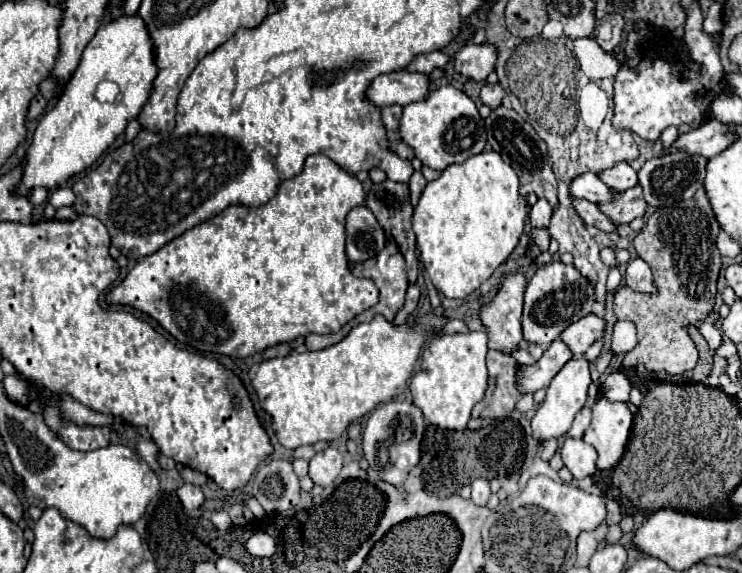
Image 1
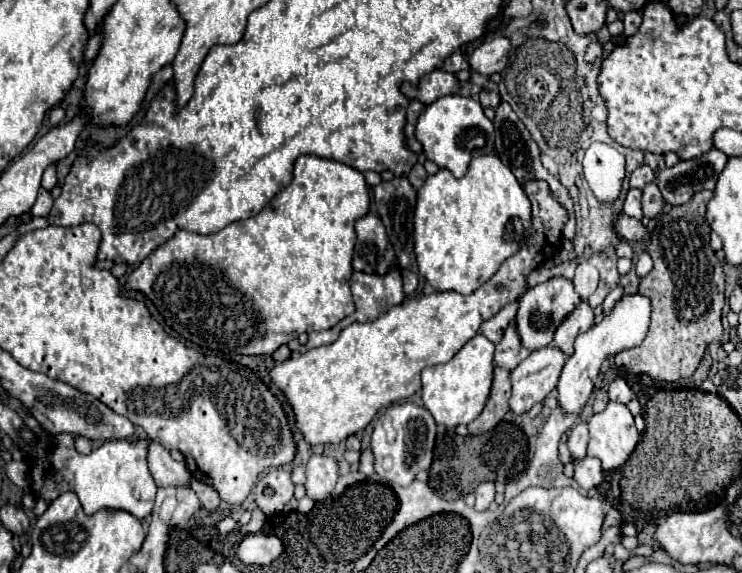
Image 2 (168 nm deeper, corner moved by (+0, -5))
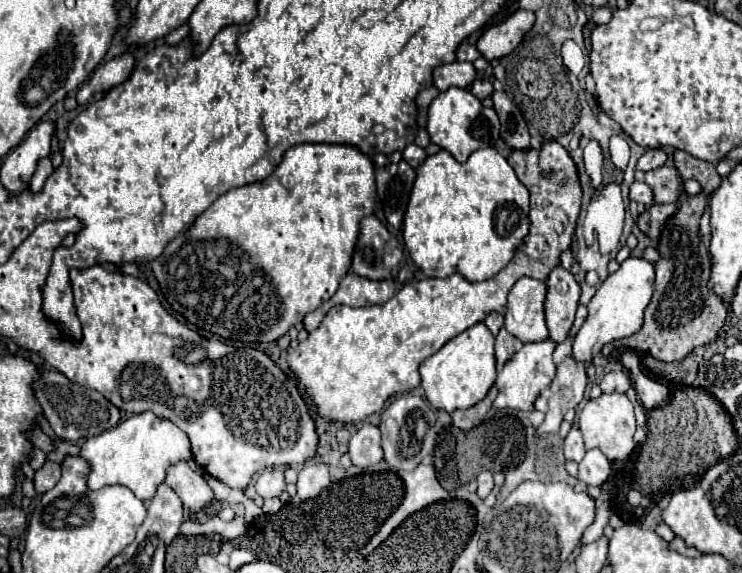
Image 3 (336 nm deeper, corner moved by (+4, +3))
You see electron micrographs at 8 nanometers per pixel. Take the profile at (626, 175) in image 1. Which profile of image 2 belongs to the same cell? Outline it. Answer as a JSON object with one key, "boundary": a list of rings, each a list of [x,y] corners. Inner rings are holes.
{"boundary":[[[642,164],[640,168],[636,168],[634,172],[632,172],[632,176],[630,176],[630,186],[632,188],[644,188],[648,182],[654,182],[656,180],[656,174],[654,174],[654,170],[650,168],[650,166],[646,166],[646,164]]]}

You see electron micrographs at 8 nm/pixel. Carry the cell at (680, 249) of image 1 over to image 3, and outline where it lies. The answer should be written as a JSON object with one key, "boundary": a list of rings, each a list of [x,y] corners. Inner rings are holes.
{"boundary":[[[676,150],[672,154],[674,166],[680,172],[682,178],[698,180],[702,186],[702,192],[696,196],[688,196],[680,200],[678,210],[666,220],[660,238],[658,238],[658,252],[660,260],[654,264],[656,270],[656,290],[654,296],[646,308],[646,320],[644,326],[630,336],[628,340],[618,340],[606,346],[604,352],[612,352],[610,348],[628,348],[642,354],[650,354],[656,360],[662,362],[680,362],[684,360],[696,346],[710,344],[726,320],[726,306],[712,288],[708,288],[710,280],[710,254],[708,248],[702,244],[698,224],[700,216],[704,214],[708,206],[708,196],[720,186],[722,178],[718,176],[714,164],[708,164],[700,158],[690,156],[688,152]]]}

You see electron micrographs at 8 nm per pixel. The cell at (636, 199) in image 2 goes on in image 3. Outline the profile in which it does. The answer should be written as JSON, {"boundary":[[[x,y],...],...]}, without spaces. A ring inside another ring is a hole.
{"boundary":[[[634,182],[630,186],[630,200],[636,200],[636,202],[642,202],[646,206],[652,206],[654,198],[652,198],[652,190],[644,184],[644,182]]]}

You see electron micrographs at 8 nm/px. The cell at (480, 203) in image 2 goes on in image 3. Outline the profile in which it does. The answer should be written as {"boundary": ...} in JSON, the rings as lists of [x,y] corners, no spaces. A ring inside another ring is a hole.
{"boundary":[[[480,148],[472,152],[472,156],[464,164],[456,162],[446,150],[440,150],[438,154],[428,156],[416,170],[416,182],[402,226],[404,246],[408,248],[408,254],[414,264],[426,276],[448,278],[450,274],[458,272],[468,282],[488,280],[512,260],[516,248],[528,234],[528,212],[530,204],[526,186],[516,178],[506,158],[494,148]]]}

